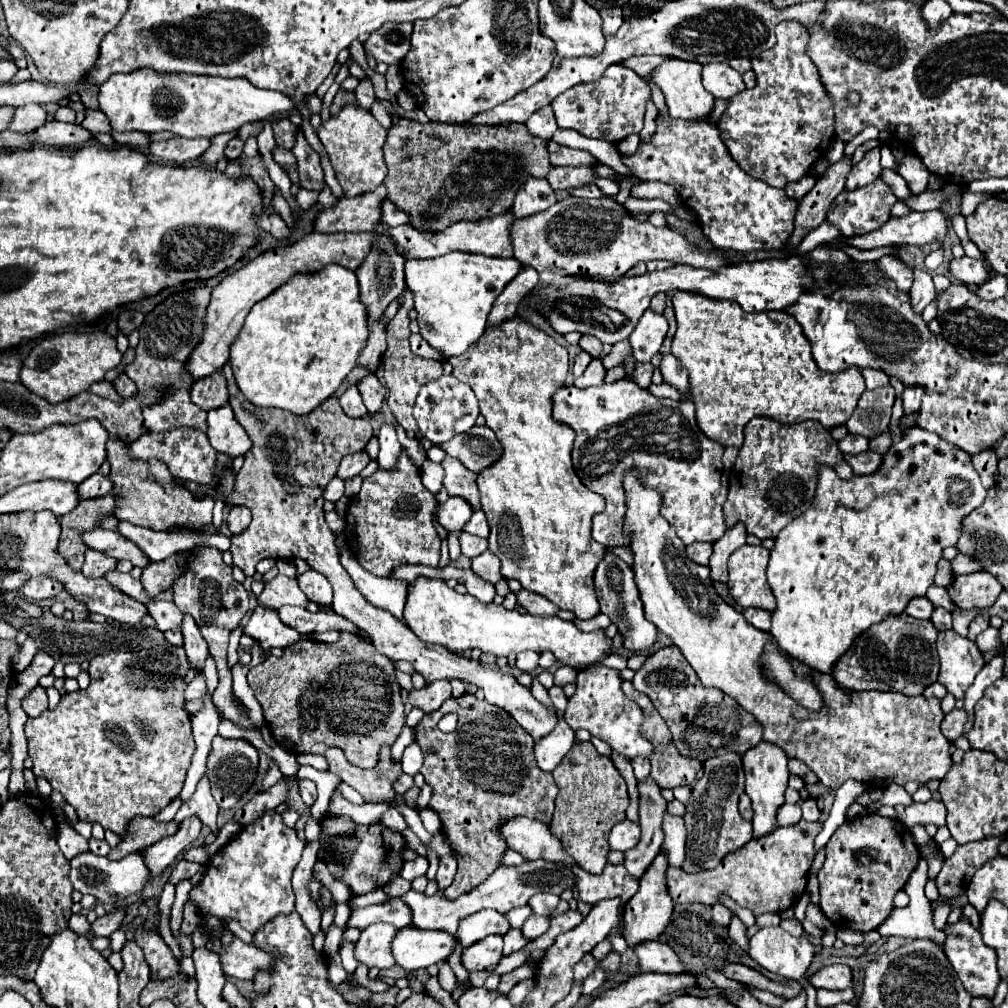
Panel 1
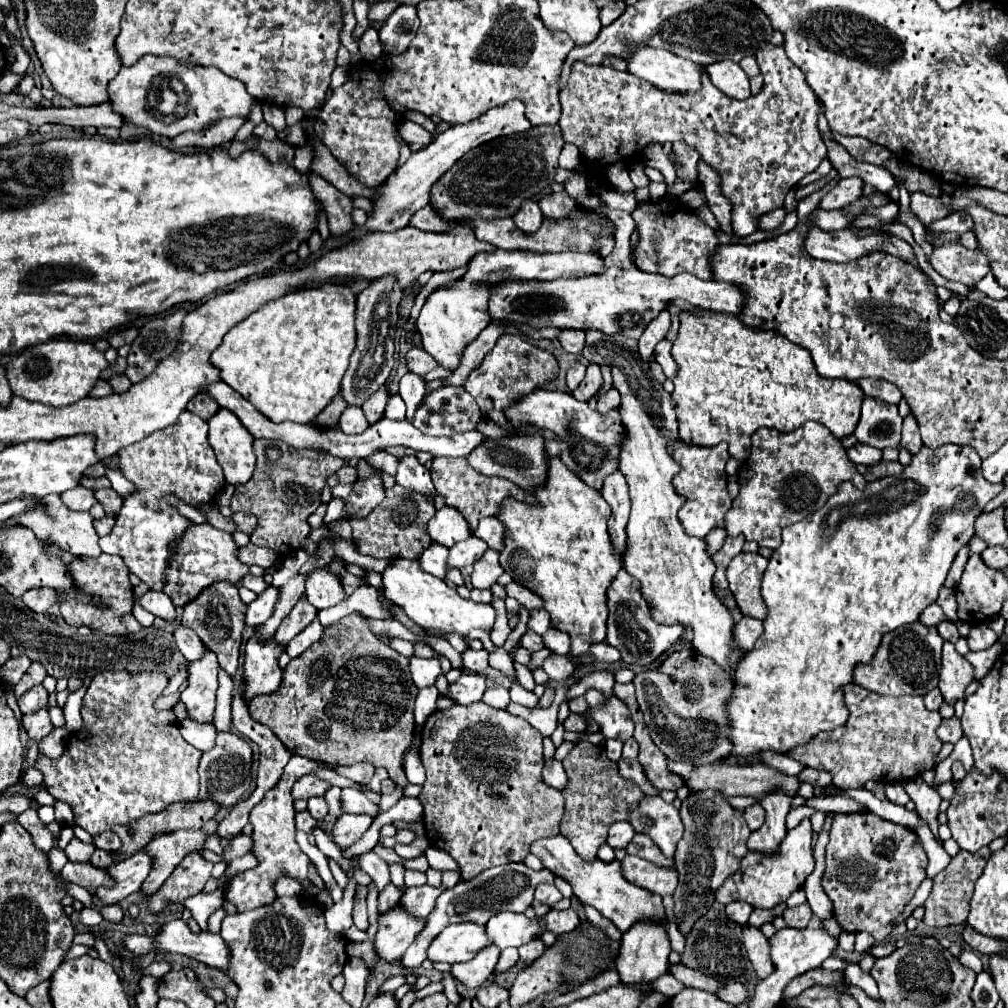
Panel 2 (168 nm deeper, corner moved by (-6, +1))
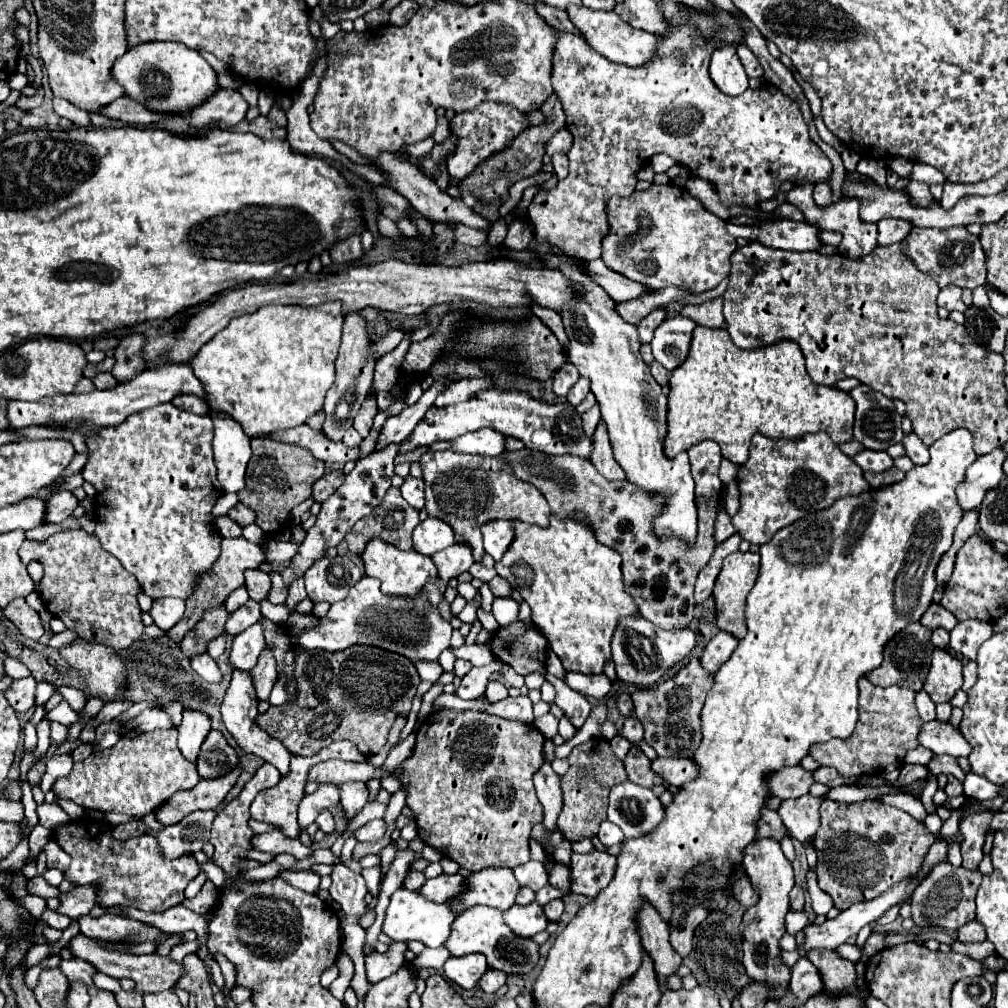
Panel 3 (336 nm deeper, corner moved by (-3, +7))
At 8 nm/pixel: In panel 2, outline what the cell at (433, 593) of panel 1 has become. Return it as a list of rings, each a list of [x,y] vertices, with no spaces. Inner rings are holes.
[[[394,558],[388,568],[382,572],[382,594],[388,602],[404,610],[404,614],[414,620],[418,626],[434,628],[440,632],[458,632],[466,636],[472,628],[484,630],[490,634],[496,612],[492,604],[476,604],[474,600],[464,600],[458,592],[446,586],[444,580],[424,572],[416,560]]]

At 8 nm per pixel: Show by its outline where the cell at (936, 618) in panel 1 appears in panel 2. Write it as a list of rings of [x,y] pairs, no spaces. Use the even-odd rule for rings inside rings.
[[[940,622],[940,624],[938,624],[938,634],[940,634],[946,642],[952,642],[952,644],[960,638],[958,628],[956,628],[956,624],[952,624],[952,622]]]

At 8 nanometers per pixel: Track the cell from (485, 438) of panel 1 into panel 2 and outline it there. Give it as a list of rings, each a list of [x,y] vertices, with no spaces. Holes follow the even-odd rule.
[[[522,434],[522,436],[486,442],[486,446],[478,446],[478,450],[474,450],[474,454],[470,454],[470,458],[466,460],[470,462],[470,466],[474,466],[474,470],[486,476],[506,478],[526,490],[544,486],[548,478],[548,468],[546,468],[546,458],[544,458],[544,440],[540,434]]]

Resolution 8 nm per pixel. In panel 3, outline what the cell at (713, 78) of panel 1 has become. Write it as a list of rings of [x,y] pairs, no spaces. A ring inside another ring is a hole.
[[[719,46],[713,52],[709,74],[715,86],[729,96],[739,96],[749,88],[749,78],[733,46]]]

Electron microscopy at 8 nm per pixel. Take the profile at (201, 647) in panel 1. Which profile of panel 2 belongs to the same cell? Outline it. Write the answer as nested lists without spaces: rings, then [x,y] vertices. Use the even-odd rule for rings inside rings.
[[[206,648],[206,658],[202,662],[192,662],[188,672],[188,688],[180,694],[182,704],[190,720],[198,724],[214,722],[216,708],[216,690],[218,690],[218,660],[216,654]]]

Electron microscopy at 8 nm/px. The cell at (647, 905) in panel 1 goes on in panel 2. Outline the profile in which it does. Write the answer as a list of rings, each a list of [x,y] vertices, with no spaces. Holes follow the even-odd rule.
[[[634,926],[634,930],[628,930],[622,934],[622,948],[616,958],[616,970],[622,984],[638,984],[642,988],[650,986],[652,980],[660,978],[668,972],[668,954],[670,954],[670,940],[668,934],[662,934],[658,926]]]

